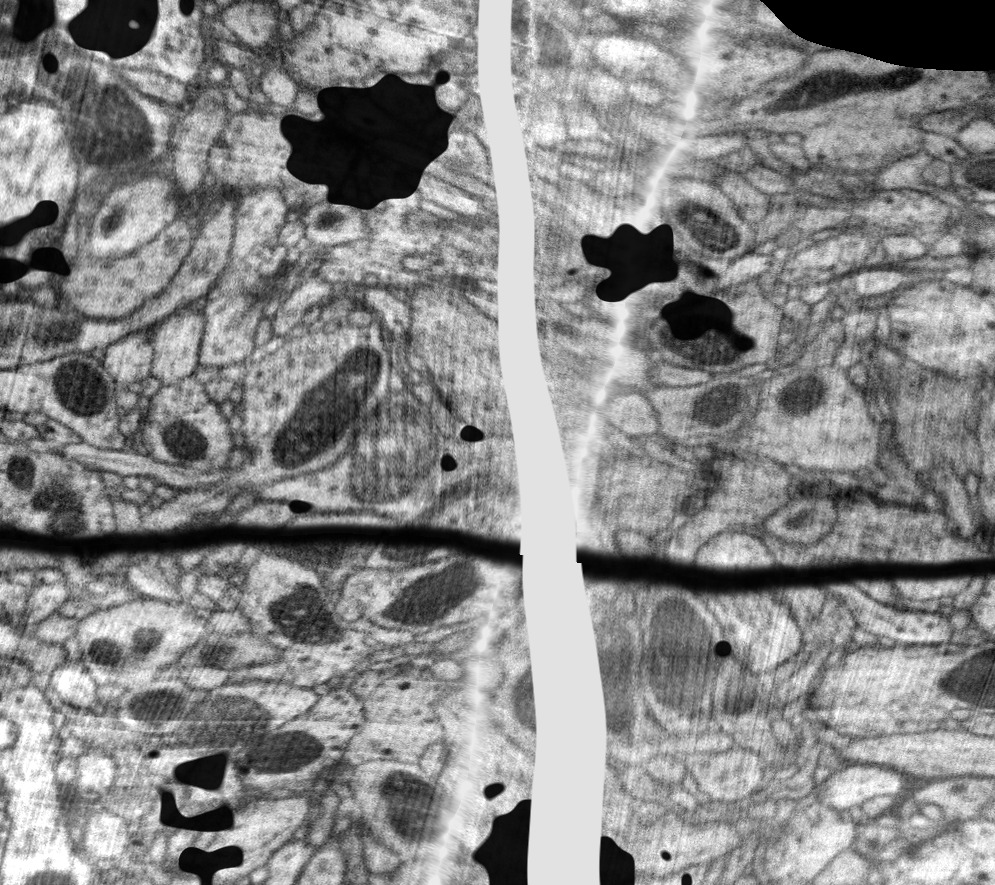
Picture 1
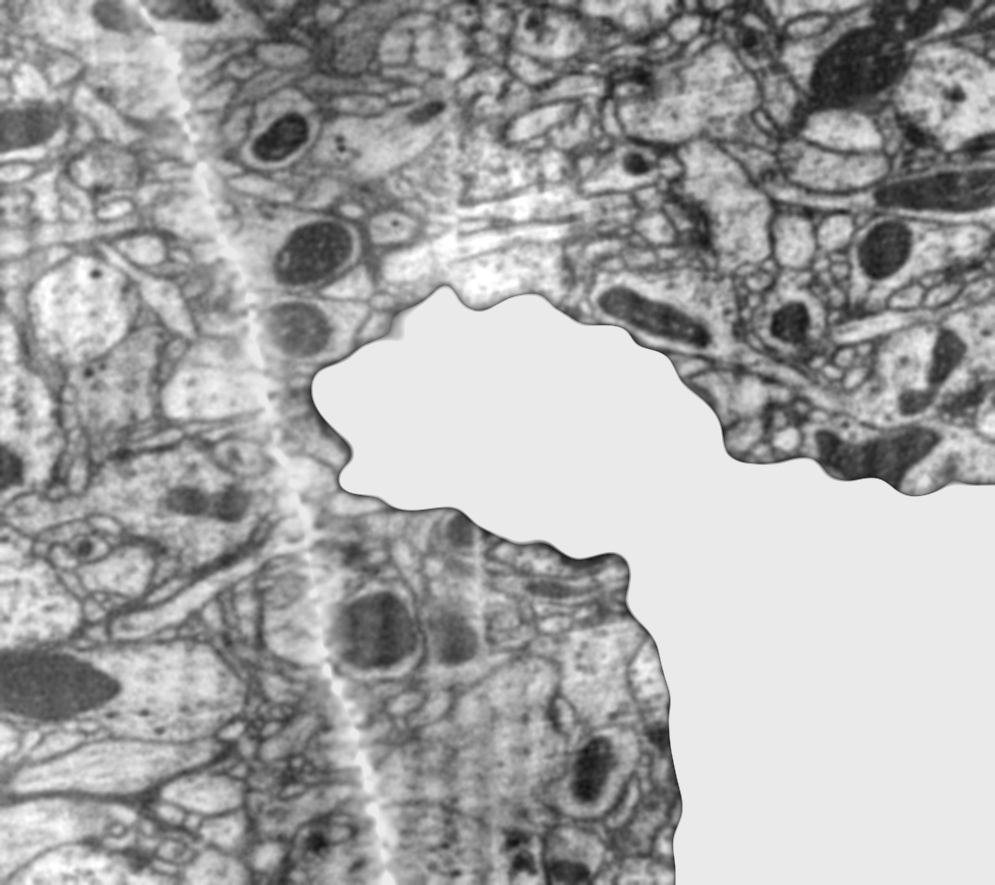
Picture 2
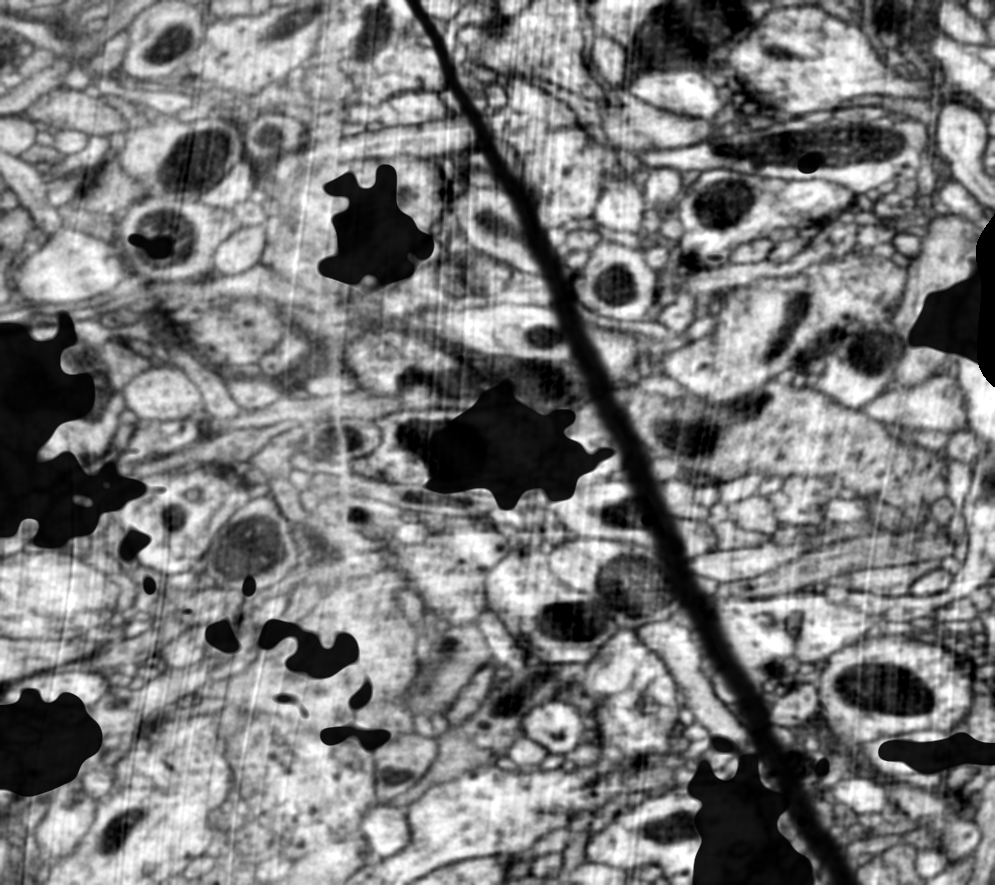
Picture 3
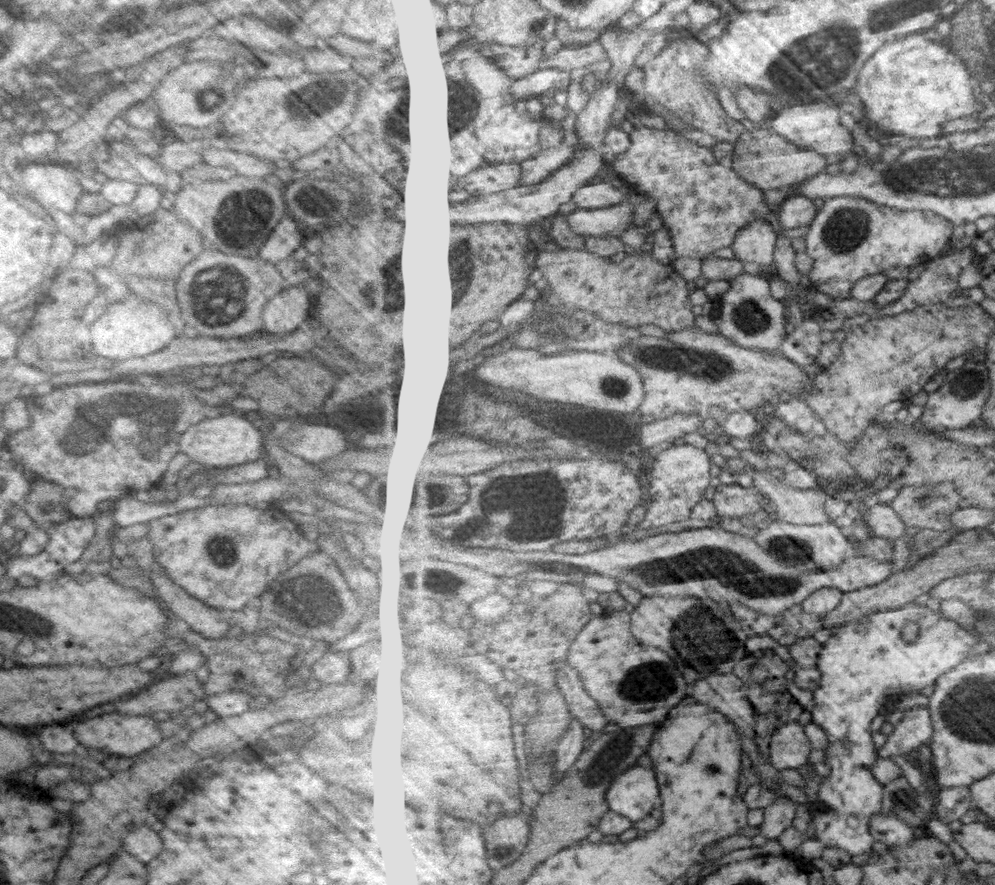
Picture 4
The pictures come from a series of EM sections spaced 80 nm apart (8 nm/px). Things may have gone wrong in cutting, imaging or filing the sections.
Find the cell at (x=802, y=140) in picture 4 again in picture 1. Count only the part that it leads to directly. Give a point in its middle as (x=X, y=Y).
(x=126, y=219)

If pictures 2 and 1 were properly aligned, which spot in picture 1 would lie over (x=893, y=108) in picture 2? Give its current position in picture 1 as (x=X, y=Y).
(x=75, y=198)

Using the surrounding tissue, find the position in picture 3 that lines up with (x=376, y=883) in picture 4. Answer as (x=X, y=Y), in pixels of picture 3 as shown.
(x=296, y=812)

